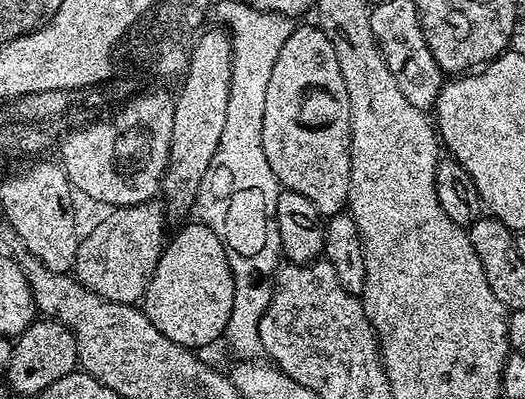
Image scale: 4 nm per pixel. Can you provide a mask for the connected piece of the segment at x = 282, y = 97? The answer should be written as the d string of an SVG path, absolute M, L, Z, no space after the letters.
M295 25L294 30L284 40L284 48L280 48L280 56L276 56L276 65L272 67L272 77L268 79L268 93L264 96L264 156L268 156L268 164L276 176L279 187L300 192L300 196L312 200L312 204L323 216L343 213L348 206L348 188L350 187L350 105L348 92L344 88L344 76L340 76L340 64L336 60L336 48L332 48L332 40L324 36L317 25Z

